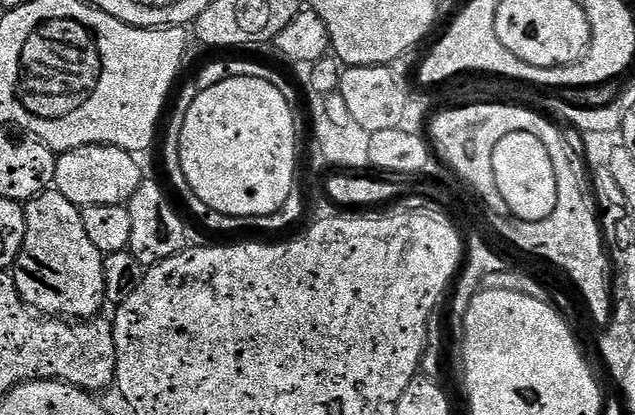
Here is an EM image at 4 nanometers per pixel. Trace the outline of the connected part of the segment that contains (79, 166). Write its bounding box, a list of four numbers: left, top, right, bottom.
[55,147,142,209]

